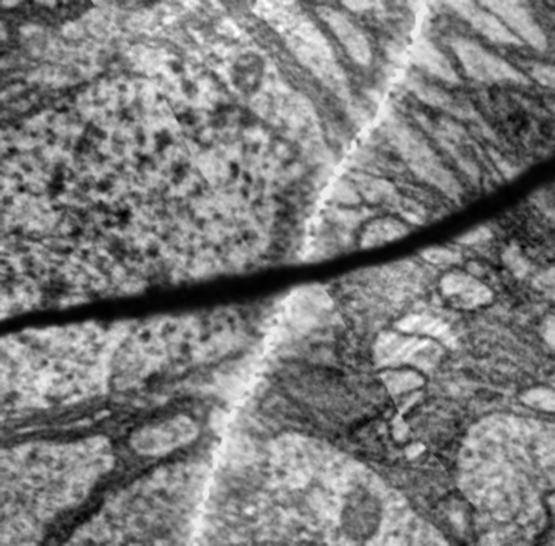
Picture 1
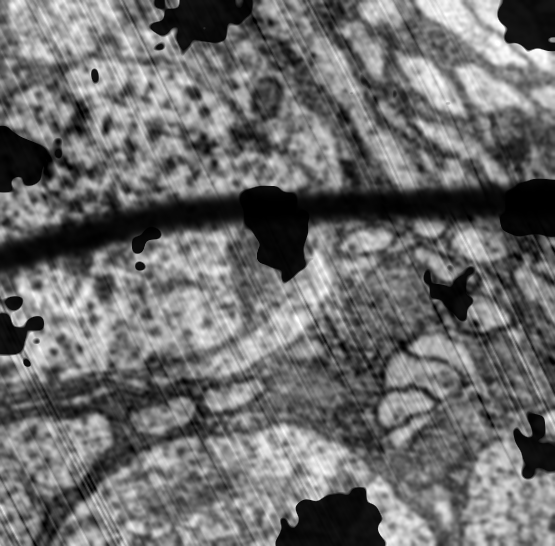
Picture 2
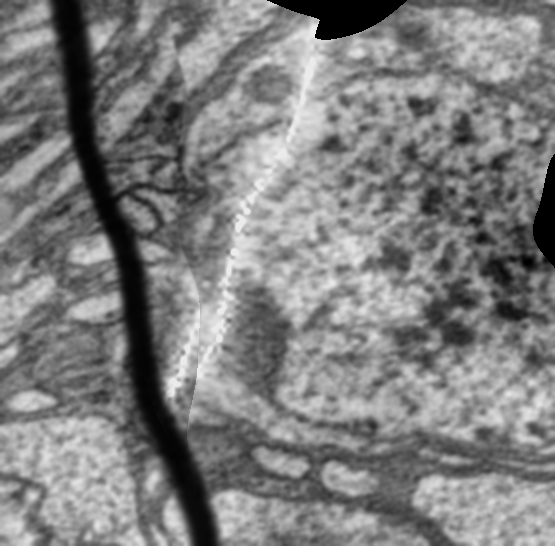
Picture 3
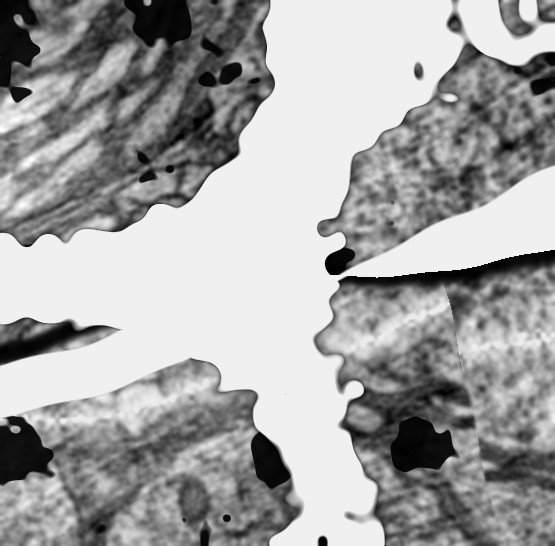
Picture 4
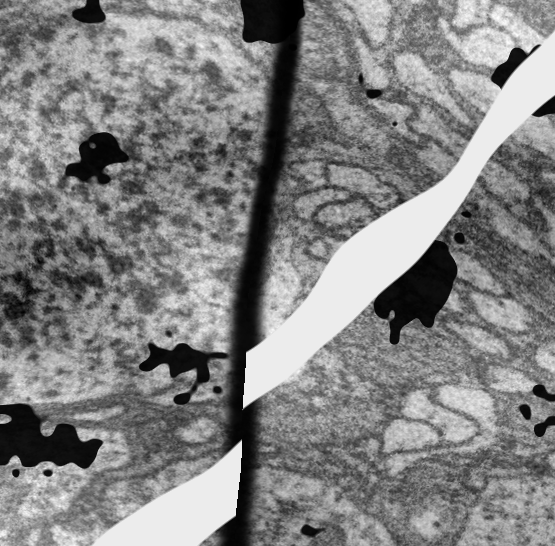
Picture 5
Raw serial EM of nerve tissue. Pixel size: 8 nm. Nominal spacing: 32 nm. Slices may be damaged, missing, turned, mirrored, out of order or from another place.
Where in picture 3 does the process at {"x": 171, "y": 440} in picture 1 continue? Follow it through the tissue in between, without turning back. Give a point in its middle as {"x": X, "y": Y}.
{"x": 336, "y": 478}

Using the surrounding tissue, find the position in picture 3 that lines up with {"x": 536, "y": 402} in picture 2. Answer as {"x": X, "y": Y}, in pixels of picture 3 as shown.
{"x": 52, "y": 382}

